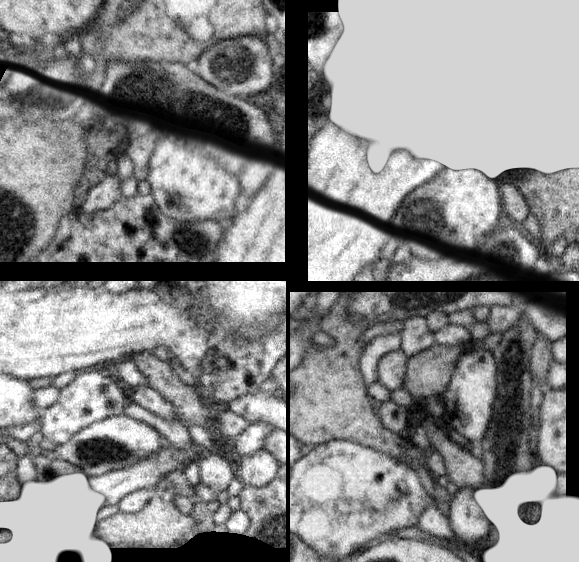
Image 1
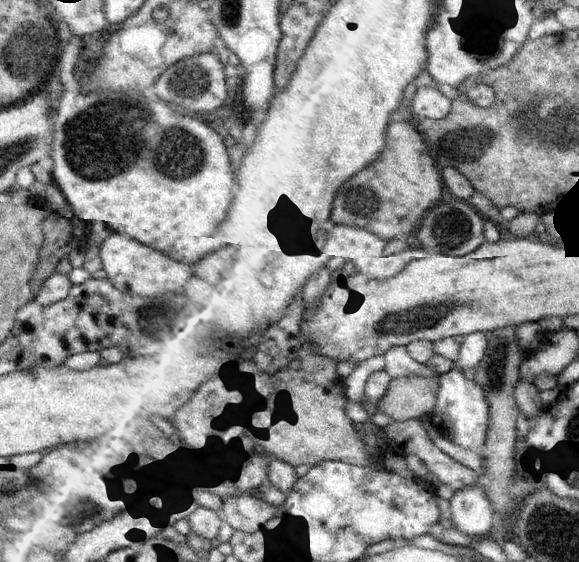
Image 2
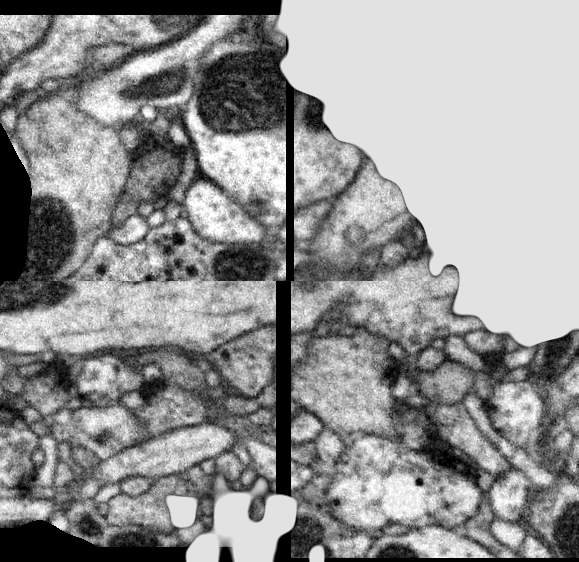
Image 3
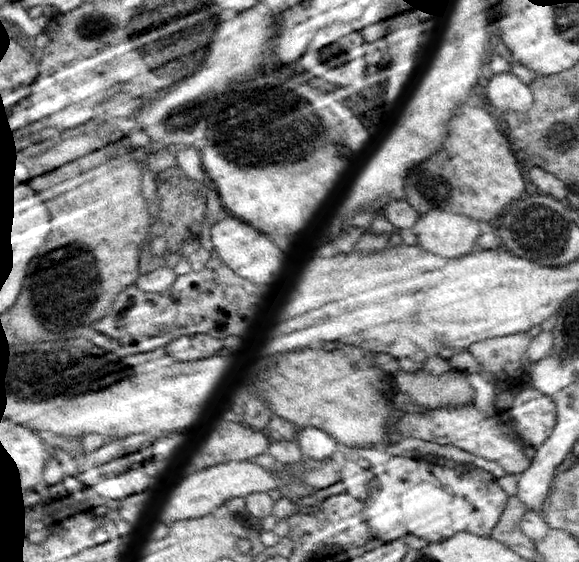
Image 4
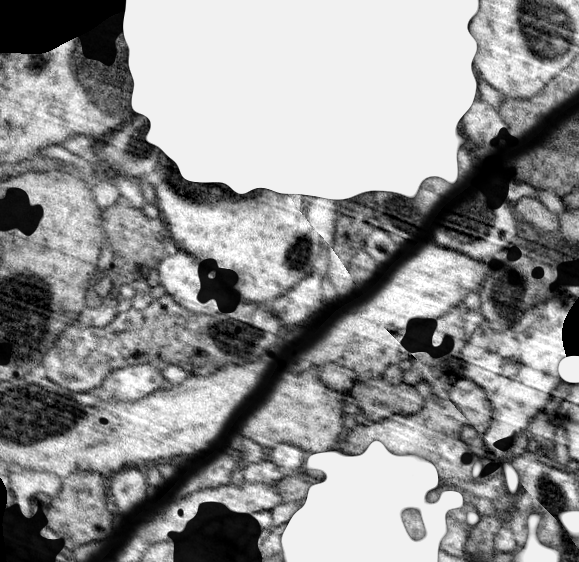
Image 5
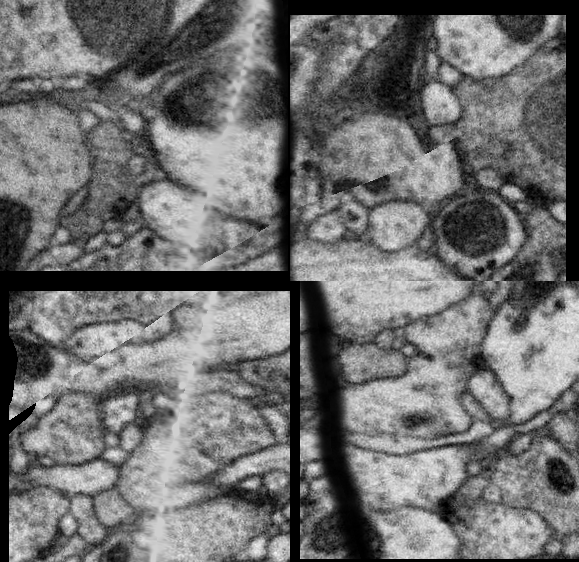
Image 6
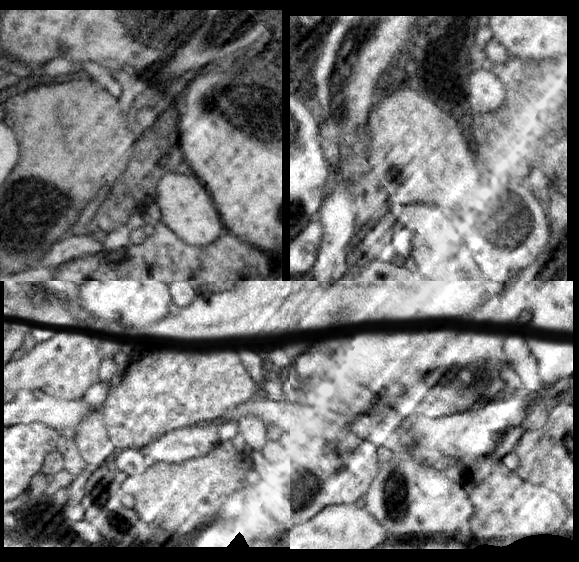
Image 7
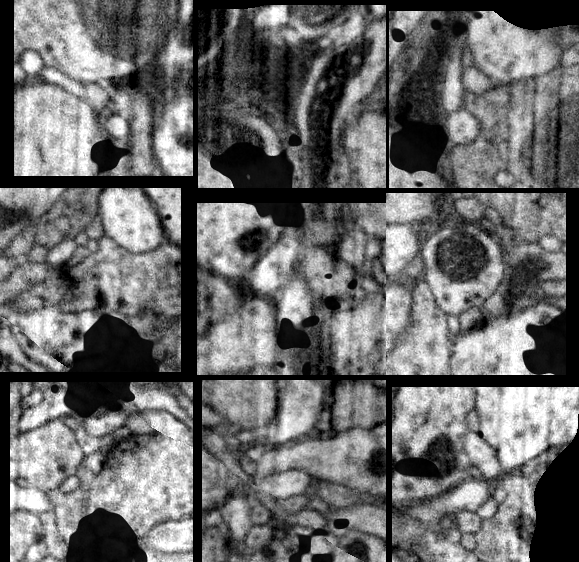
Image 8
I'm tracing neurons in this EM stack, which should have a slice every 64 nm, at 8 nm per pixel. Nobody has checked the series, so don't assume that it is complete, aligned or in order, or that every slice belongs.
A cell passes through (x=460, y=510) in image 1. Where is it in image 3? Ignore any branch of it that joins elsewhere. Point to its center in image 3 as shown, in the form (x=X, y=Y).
(x=508, y=498)

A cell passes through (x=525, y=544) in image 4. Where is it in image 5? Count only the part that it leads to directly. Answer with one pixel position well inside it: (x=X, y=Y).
(x=481, y=546)

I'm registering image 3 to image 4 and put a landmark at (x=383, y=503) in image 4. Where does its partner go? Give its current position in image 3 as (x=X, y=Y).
(x=363, y=484)

